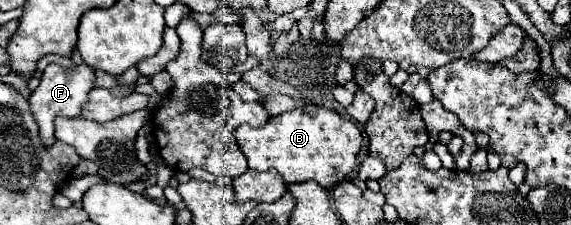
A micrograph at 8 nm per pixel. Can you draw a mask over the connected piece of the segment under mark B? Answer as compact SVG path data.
M305 105L271 117L265 127L253 129L249 125L241 125L235 131L235 141L245 155L249 169L261 173L273 167L281 173L287 185L313 179L325 189L343 183L351 175L363 145L357 123L319 105Z

